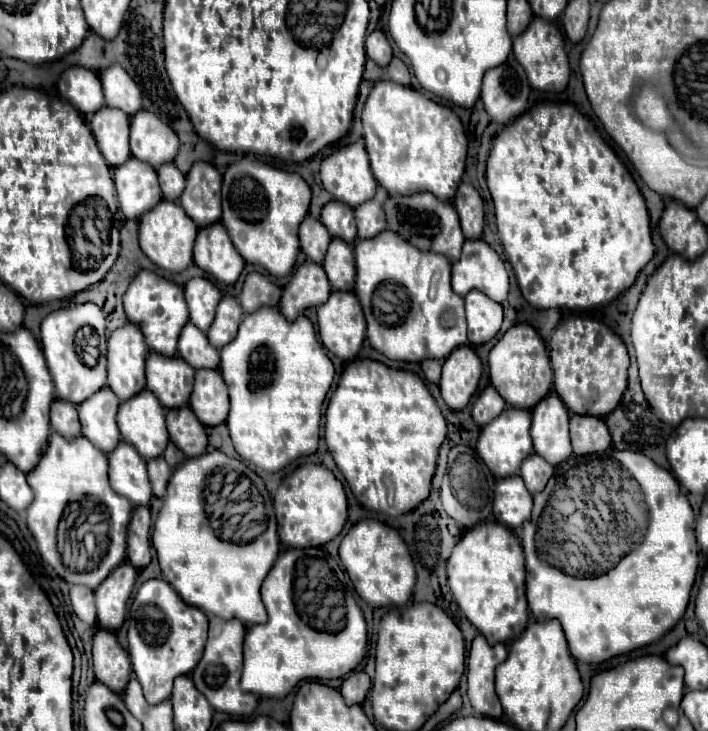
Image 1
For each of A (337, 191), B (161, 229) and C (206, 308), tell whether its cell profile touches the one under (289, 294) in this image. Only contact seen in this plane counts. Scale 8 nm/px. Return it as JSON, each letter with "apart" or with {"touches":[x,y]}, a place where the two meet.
{"A":"apart","B":"apart","C":"apart"}

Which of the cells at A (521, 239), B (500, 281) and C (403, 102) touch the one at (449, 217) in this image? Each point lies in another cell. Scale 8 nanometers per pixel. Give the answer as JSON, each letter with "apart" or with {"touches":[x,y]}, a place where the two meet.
{"A":"apart","B":{"touches":[461,252]},"C":{"touches":[420,192]}}

